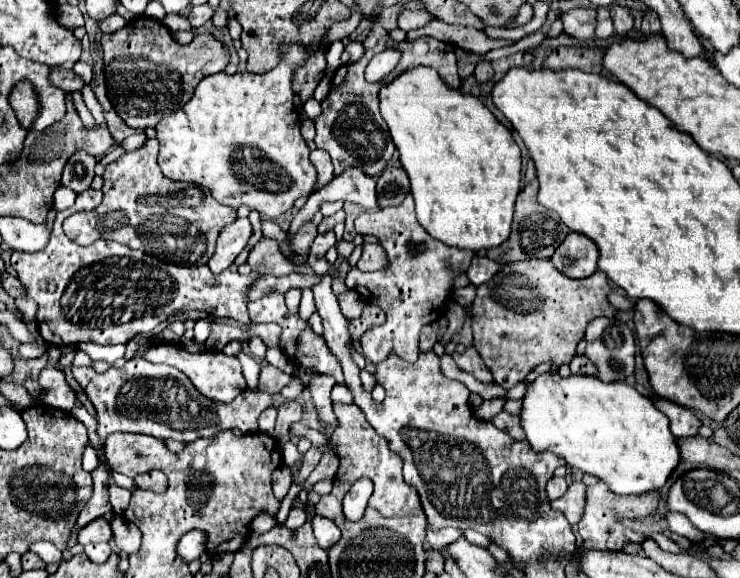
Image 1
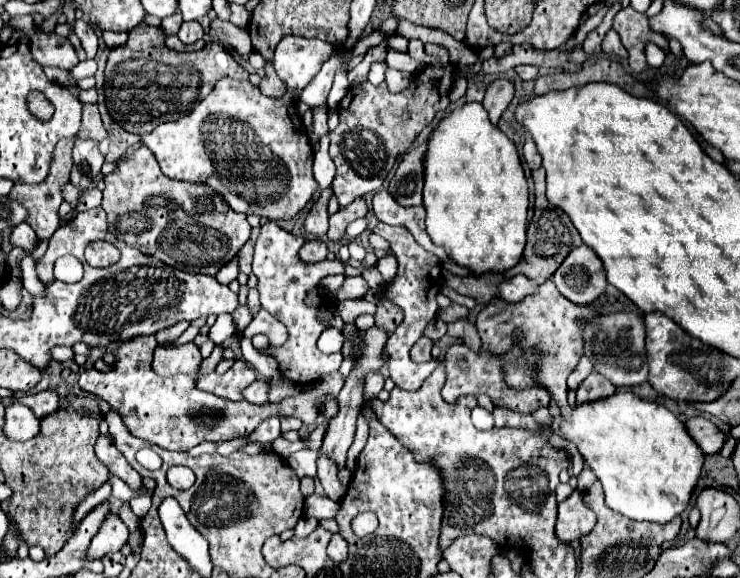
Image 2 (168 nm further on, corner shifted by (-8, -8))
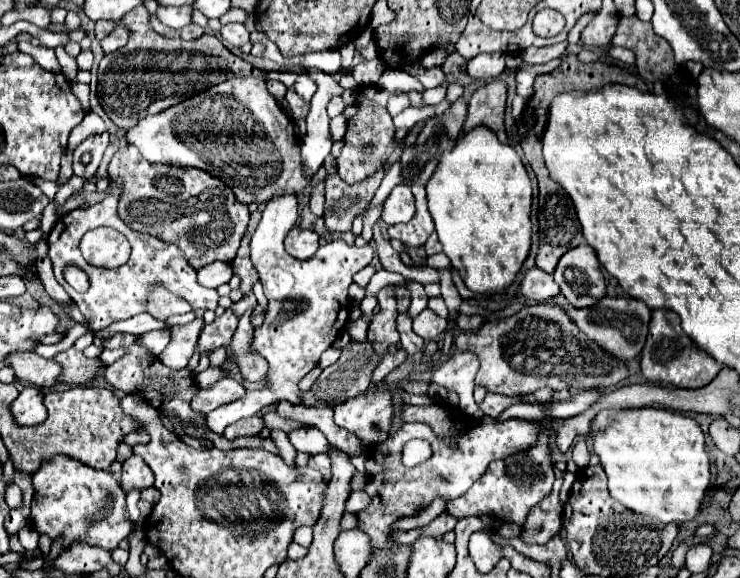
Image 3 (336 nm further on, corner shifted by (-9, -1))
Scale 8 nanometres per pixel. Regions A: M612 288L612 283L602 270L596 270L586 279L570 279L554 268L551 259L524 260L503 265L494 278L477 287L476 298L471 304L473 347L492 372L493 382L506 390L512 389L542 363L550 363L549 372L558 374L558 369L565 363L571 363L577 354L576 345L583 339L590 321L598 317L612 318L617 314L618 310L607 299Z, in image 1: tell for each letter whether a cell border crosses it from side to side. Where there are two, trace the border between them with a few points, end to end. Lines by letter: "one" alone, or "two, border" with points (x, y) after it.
A: one

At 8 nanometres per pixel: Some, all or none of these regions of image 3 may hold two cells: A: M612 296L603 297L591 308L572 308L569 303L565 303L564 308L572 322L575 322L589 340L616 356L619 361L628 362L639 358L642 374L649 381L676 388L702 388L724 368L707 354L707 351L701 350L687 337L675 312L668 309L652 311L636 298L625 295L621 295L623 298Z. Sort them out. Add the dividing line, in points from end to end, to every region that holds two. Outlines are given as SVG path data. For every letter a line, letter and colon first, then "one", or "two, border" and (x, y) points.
A: two, border (652, 311), (644, 345), (639, 357)

